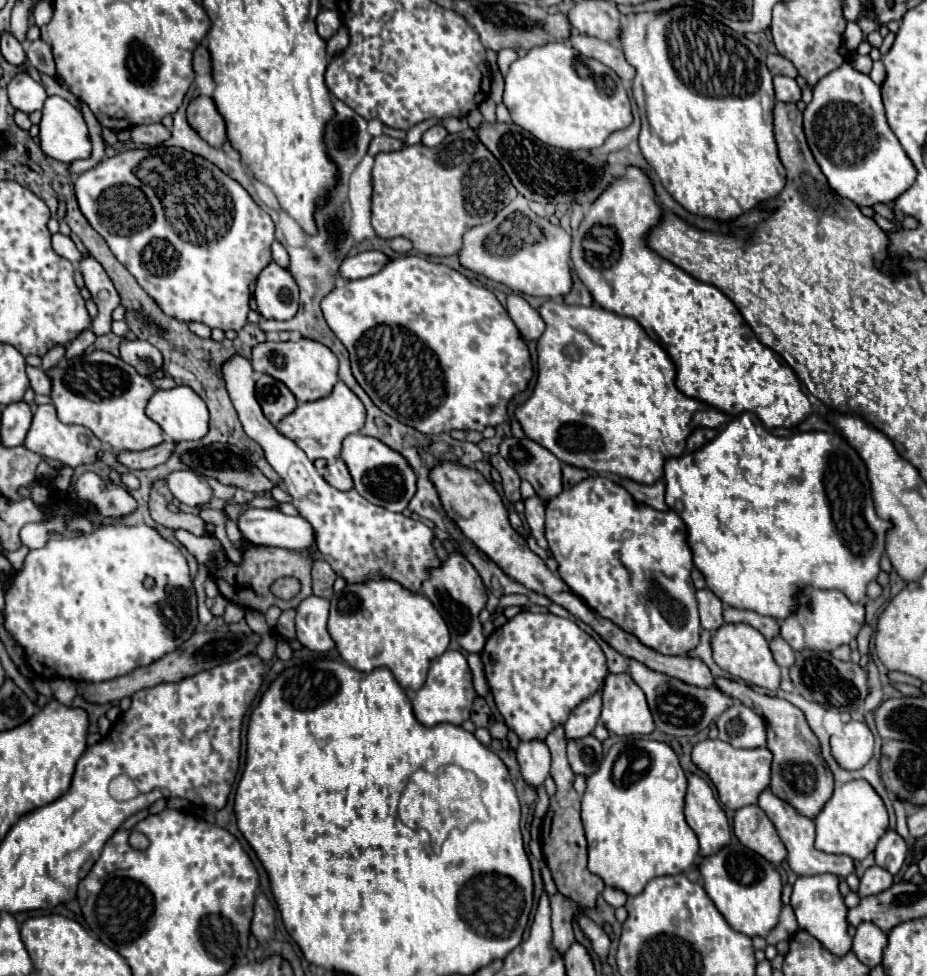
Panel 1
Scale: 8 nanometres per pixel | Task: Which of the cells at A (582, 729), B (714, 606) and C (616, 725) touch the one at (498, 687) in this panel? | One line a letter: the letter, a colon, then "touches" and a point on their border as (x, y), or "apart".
A: touches (579, 704)
B: apart
C: touches (603, 680)

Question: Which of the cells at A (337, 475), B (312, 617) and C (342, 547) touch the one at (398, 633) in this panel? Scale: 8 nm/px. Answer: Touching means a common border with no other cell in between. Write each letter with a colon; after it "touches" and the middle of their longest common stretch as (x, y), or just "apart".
A: apart
B: touches (327, 626)
C: touches (386, 578)

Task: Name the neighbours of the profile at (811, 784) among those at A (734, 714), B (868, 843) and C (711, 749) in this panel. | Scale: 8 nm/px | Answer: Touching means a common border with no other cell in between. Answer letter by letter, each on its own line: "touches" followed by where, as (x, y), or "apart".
A: touches (757, 713)
B: touches (825, 802)
C: touches (771, 765)

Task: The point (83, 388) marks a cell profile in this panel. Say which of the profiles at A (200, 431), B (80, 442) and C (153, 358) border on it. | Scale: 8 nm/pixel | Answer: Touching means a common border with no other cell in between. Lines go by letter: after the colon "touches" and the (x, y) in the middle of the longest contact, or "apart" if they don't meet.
A: touches (153, 419)
B: touches (76, 424)
C: touches (134, 368)

